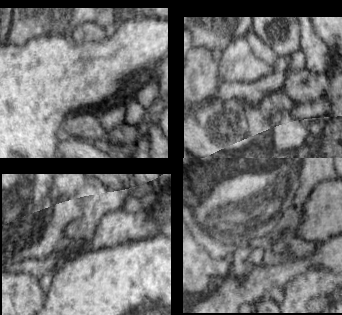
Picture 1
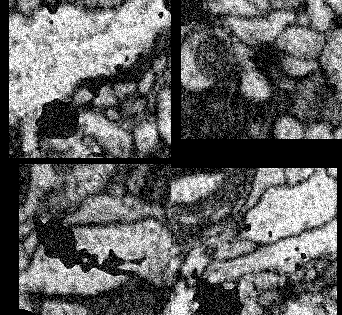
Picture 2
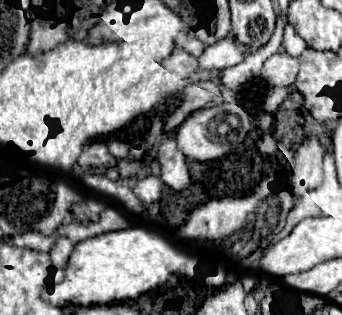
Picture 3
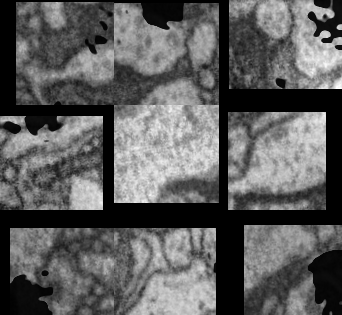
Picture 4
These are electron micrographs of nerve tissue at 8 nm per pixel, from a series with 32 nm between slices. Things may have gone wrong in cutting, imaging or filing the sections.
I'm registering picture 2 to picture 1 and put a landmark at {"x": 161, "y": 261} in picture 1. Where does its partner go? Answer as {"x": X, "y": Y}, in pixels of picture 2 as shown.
{"x": 152, "y": 239}

